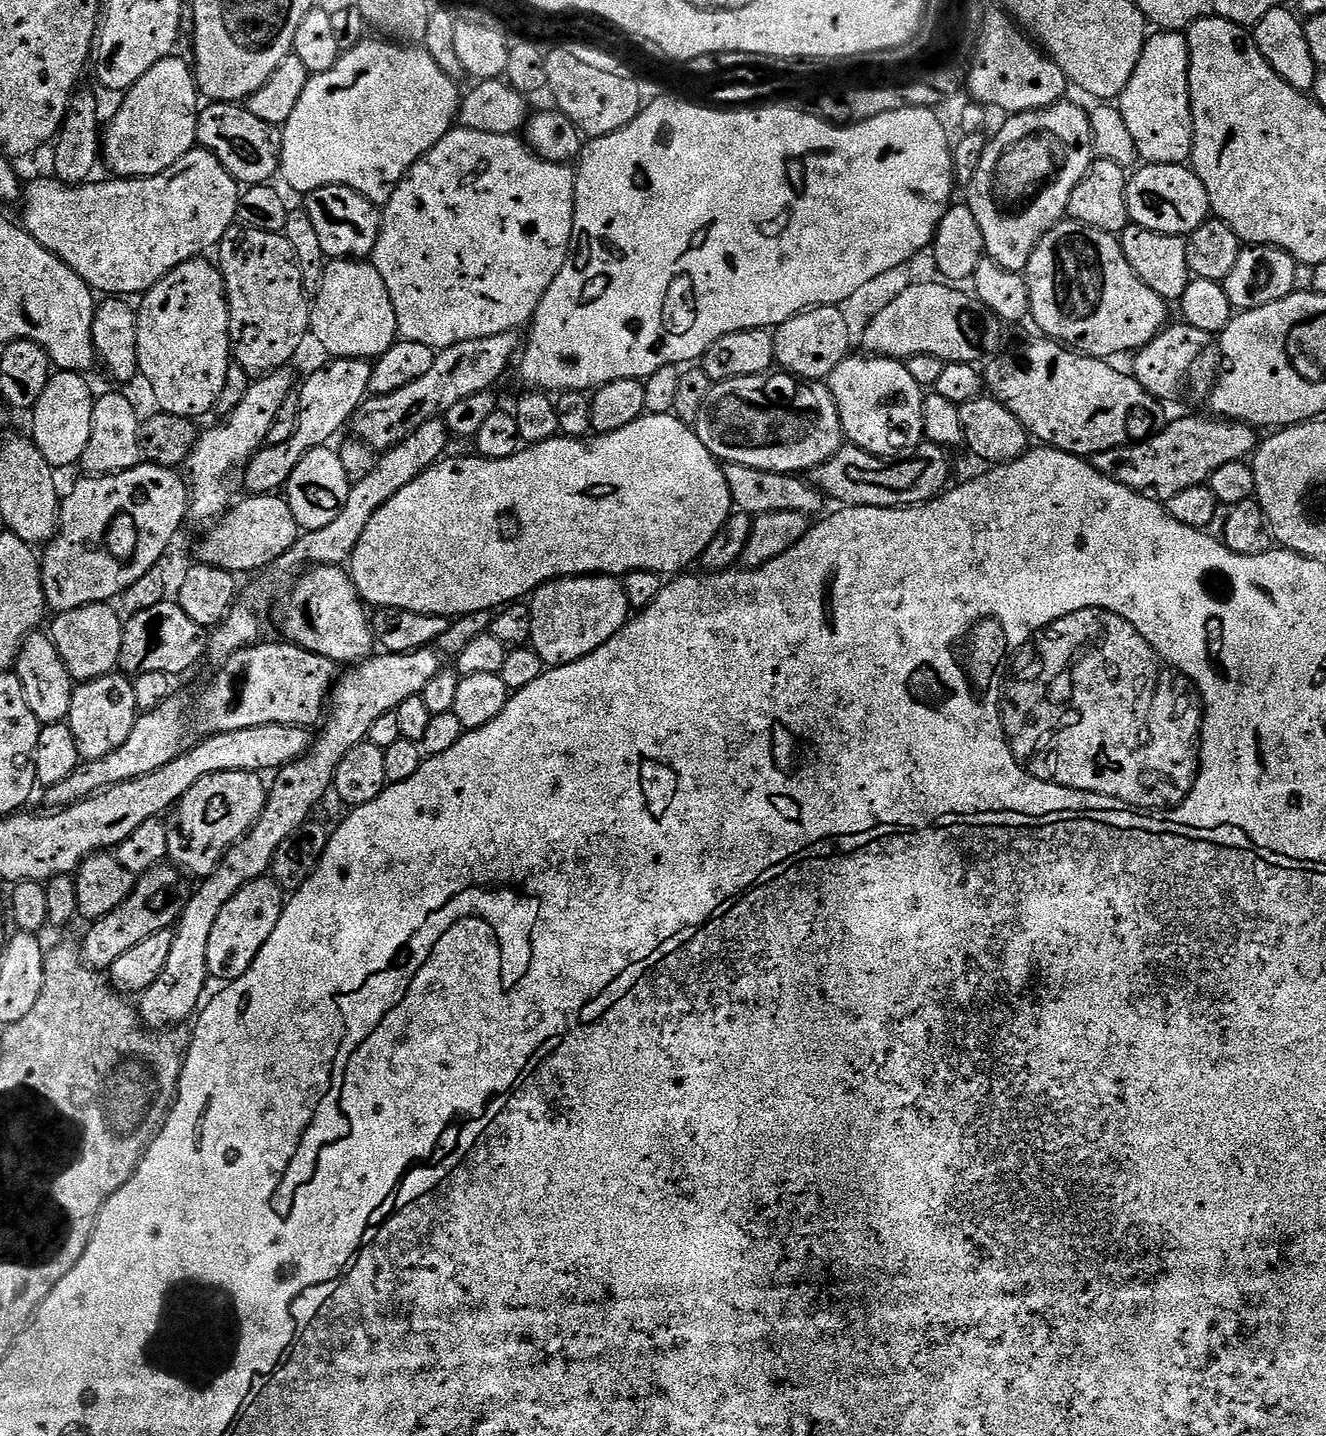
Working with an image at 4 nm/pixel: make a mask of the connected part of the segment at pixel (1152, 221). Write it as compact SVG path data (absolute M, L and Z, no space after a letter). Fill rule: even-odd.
M1145 163L1128 182L1128 215L1131 223L1151 232L1187 237L1198 225L1209 219L1206 186L1191 167L1182 164Z

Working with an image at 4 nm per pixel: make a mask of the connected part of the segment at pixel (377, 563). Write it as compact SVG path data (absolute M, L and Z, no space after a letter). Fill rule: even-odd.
M645 414L630 422L630 426L622 426L622 430L596 434L589 440L557 434L551 440L543 440L541 444L521 447L510 458L501 460L487 460L479 454L471 455L456 456L453 460L437 460L425 472L418 474L418 478L414 478L410 486L402 486L402 490L398 490L398 494L394 494L394 498L390 498L390 502L386 502L386 506L382 506L378 514L374 514L374 518L370 518L366 530L362 530L362 538L358 538L358 546L350 561L352 583L356 585L356 591L365 605L372 607L373 604L373 609L376 610L401 608L455 618L471 612L492 612L513 602L523 601L542 585L551 580L559 580L562 576L623 578L634 570L680 574L699 561L706 546L710 546L714 539L714 534L722 530L726 518L734 511L730 486L726 486L721 461L710 450L706 450L706 446L702 446L692 428L683 424L674 414Z

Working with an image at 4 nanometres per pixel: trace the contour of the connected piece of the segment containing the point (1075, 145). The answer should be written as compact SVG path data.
M1059 102L1050 105L1048 108L1034 109L1030 112L1018 112L1007 117L1008 121L996 132L996 137L989 139L984 146L982 162L978 162L978 170L974 178L966 185L966 203L968 209L974 214L974 219L978 221L978 226L982 230L984 239L984 251L986 256L993 260L999 268L1004 268L1006 272L1023 273L1030 262L1030 254L1036 248L1036 244L1046 235L1054 225L1059 224L1061 220L1068 216L1068 203L1074 194L1074 190L1082 182L1082 178L1094 163L1094 137L1092 131L1092 121L1089 113L1084 113L1076 104L1066 104Z

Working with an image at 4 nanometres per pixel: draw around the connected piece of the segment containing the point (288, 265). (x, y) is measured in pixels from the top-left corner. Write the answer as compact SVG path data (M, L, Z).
M233 226L218 245L218 267L224 276L224 290L228 298L228 317L235 363L241 364L249 374L267 374L291 365L292 355L310 332L310 297L304 293L304 275L296 260L290 242L283 234L257 228Z

